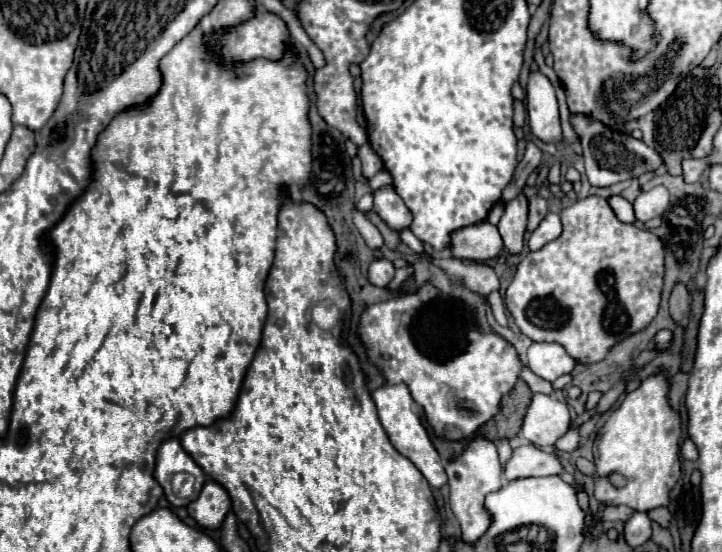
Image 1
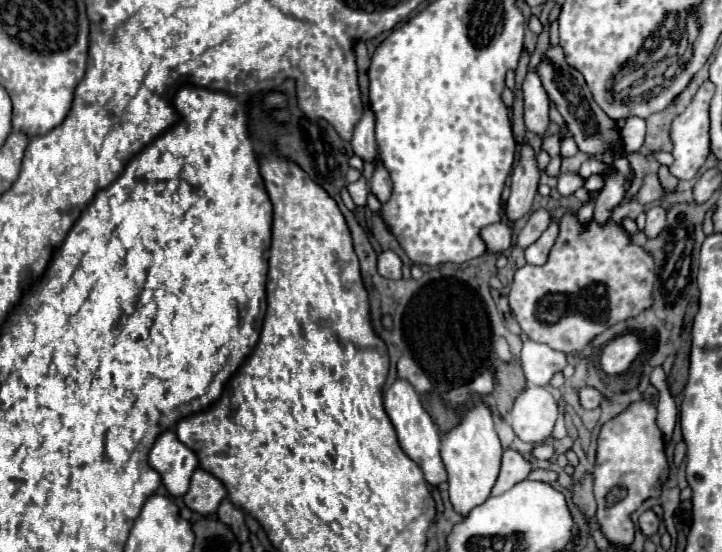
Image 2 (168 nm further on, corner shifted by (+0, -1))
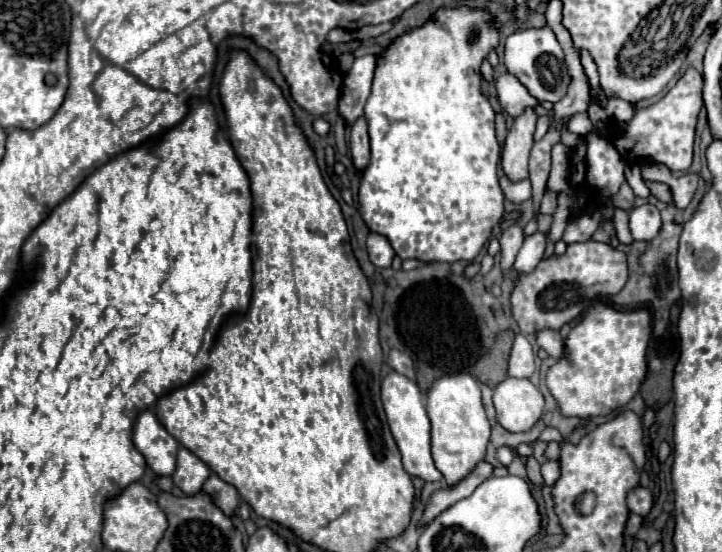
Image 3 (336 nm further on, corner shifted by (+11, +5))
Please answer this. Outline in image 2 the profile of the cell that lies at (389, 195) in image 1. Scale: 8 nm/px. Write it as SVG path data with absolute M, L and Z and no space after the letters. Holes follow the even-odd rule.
M382 163L374 169L374 175L370 179L370 193L374 193L380 203L388 201L388 197L392 195L392 181Z

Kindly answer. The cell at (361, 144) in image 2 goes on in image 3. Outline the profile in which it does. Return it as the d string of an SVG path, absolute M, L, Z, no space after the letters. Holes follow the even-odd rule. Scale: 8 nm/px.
M377 55L357 57L351 71L343 79L341 97L339 97L339 113L347 119L347 123L353 123L357 117L363 115L363 107L371 93L377 59L379 59Z

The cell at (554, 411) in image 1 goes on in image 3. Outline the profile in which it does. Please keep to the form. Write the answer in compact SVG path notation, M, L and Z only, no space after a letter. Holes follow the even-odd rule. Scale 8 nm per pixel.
M507 377L493 389L497 421L511 433L529 431L543 413L543 395L529 379Z

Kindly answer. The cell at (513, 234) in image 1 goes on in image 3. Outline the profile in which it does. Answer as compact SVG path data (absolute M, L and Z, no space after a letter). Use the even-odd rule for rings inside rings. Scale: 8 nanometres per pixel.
M527 107L519 117L515 117L513 127L509 129L509 135L503 145L501 161L503 161L505 175L511 181L519 181L519 179L529 177L527 161L529 161L529 151L533 147L535 123L537 123L535 109Z

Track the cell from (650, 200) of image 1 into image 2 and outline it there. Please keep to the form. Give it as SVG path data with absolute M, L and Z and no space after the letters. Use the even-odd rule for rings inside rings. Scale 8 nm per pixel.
M658 205L658 207L652 207L652 209L646 211L646 229L644 229L644 233L648 237L656 237L664 229L664 225L666 225L666 211L664 211L664 207Z

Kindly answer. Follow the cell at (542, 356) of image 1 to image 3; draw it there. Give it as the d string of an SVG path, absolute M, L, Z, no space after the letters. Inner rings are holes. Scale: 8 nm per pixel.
M517 335L513 341L507 373L509 377L531 377L533 371L535 371L535 351L523 335Z

